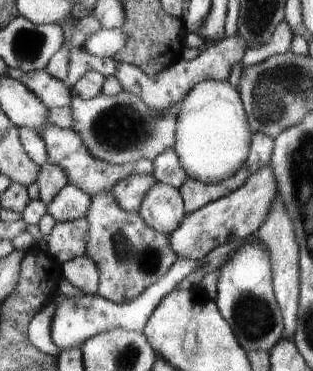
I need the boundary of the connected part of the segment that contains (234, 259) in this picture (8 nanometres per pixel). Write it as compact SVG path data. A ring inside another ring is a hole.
M258 235L247 238L229 260L217 271L219 275L216 305L233 327L240 345L249 351L267 351L285 335L285 319L273 286L273 259L269 245Z

